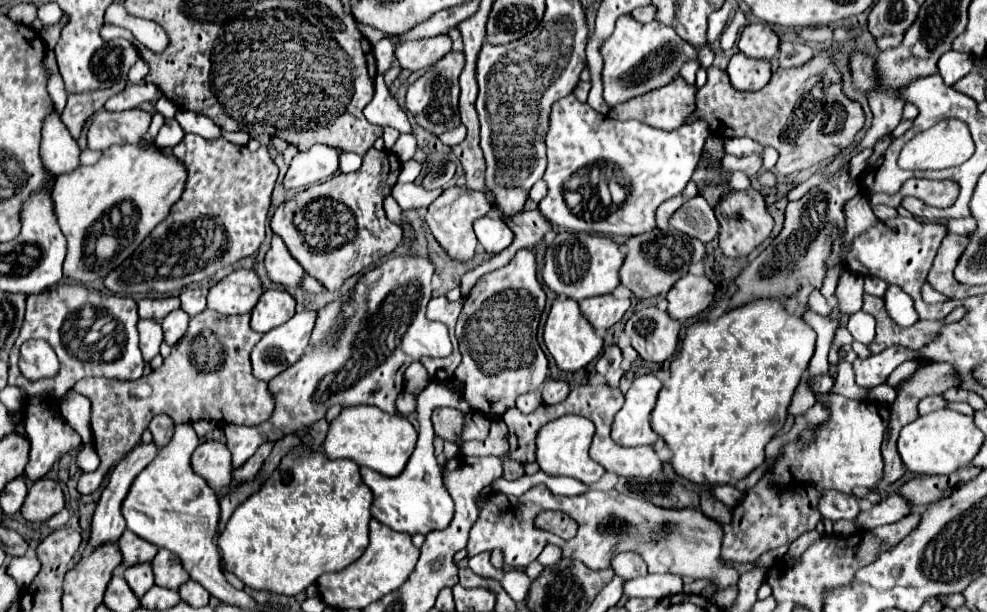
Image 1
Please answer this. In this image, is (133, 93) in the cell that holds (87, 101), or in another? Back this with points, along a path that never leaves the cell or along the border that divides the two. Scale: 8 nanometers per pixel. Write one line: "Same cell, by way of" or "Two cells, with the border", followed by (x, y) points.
Two cells, with the border (104, 109), (106, 102), (112, 96), (114, 96), (114, 94), (118, 94), (118, 92), (121, 92), (123, 90), (123, 86)

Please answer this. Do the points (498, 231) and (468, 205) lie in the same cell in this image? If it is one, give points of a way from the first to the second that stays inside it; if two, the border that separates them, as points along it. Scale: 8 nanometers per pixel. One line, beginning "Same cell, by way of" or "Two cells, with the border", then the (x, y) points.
Two cells, with the border (479, 246), (478, 239), (474, 234), (473, 223), (476, 220), (479, 220), (480, 218), (483, 218), (484, 216), (491, 214)

